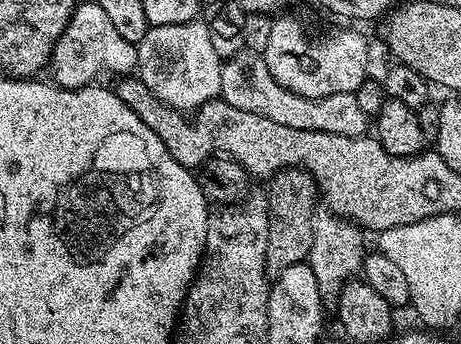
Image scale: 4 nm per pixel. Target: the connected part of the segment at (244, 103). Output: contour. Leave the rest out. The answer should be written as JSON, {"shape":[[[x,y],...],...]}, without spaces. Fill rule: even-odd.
{"shape":[[[243,51],[234,57],[227,57],[222,63],[220,75],[221,100],[232,107],[264,115],[272,123],[281,123],[283,127],[296,127],[296,131],[324,131],[332,135],[361,137],[367,132],[368,118],[360,111],[360,103],[352,93],[337,93],[320,99],[308,98],[293,93],[276,81],[268,69],[265,56],[253,51]]]}

